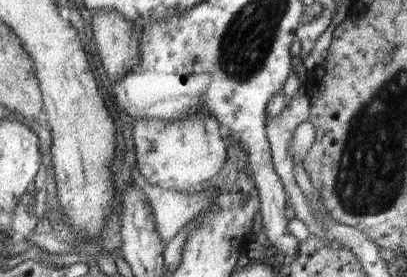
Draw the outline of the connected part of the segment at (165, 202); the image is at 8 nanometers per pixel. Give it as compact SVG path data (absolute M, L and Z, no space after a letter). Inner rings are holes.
M133 167L131 174L133 181L148 196L155 226L164 246L176 238L186 224L202 213L219 192L211 186L206 186L200 192L177 192L152 185L137 167Z

